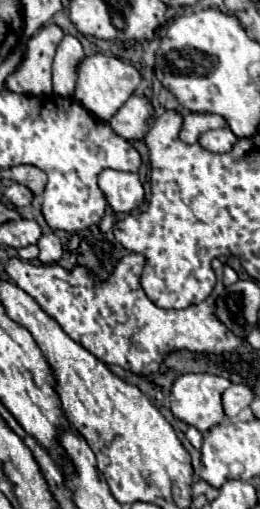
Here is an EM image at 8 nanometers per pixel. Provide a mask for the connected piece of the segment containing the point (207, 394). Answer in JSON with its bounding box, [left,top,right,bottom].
[170,374,230,434]

